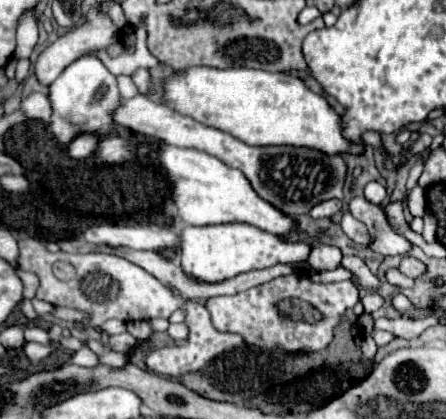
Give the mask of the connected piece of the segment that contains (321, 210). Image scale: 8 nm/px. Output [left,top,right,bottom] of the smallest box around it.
[310,198,342,218]

